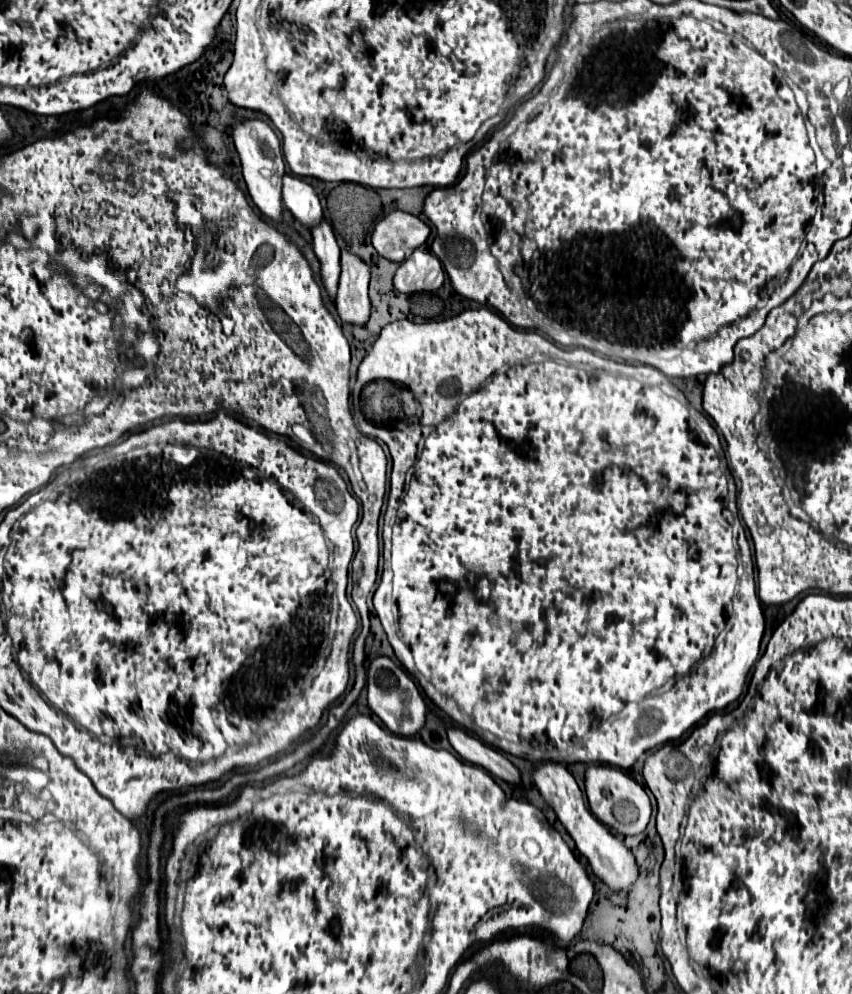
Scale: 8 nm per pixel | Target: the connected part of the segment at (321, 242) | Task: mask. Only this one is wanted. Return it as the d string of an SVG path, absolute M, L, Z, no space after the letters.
M322 218L314 228L312 228L312 238L314 238L314 252L320 260L322 268L322 282L330 296L334 298L336 294L336 284L338 284L338 274L340 274L340 246L334 238L332 226L328 224L326 218Z

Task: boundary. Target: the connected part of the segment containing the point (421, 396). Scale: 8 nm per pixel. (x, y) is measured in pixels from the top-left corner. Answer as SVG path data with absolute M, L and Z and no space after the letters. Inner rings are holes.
M488 308L466 310L448 320L428 320L422 324L398 320L382 328L380 336L358 366L358 384L354 388L354 424L362 434L382 440L388 446L394 462L382 536L384 570L380 586L374 594L374 608L398 660L414 678L418 678L428 698L454 722L468 728L470 732L474 724L476 734L482 740L514 756L524 756L532 762L586 762L628 770L644 752L680 738L688 728L696 726L710 712L724 710L728 704L738 700L746 684L746 674L760 656L766 616L764 606L756 594L753 556L748 540L744 539L745 527L740 524L738 516L734 524L728 520L729 506L735 509L731 509L732 513L738 514L737 489L715 428L679 389L670 385L670 376L664 372L654 374L652 380L656 384L650 384L642 378L636 378L636 374L630 376L628 368L626 374L610 372L608 360L620 366L632 366L632 370L638 366L644 370L646 366L648 374L644 376L652 376L650 368L654 366L650 364L616 360L614 356L610 358L582 346L572 348L557 345L536 330L512 328L502 316ZM374 380L416 386L414 400L420 402L422 408L418 424L398 428L394 424L384 426L384 422L368 418L362 412L360 390L364 384ZM409 471L413 473L412 480L406 494L402 495L404 476ZM388 598L392 606L398 608L398 624L388 608Z

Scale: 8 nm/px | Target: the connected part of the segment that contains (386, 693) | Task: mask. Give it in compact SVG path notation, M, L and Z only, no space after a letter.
M378 656L370 662L366 690L368 690L368 706L390 732L402 736L414 736L422 728L426 716L426 702L420 696L420 690L408 676L408 672L402 666L398 666L392 658Z

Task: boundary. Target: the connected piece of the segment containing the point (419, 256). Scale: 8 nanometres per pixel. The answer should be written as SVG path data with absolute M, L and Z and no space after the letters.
M420 248L406 258L396 274L394 274L394 288L404 294L414 292L434 292L444 284L444 268L440 260L430 254L422 252Z

